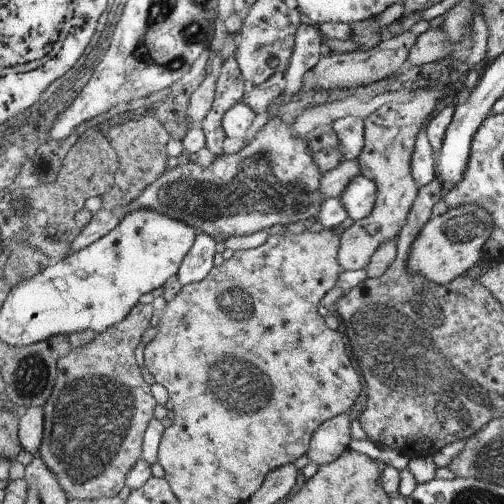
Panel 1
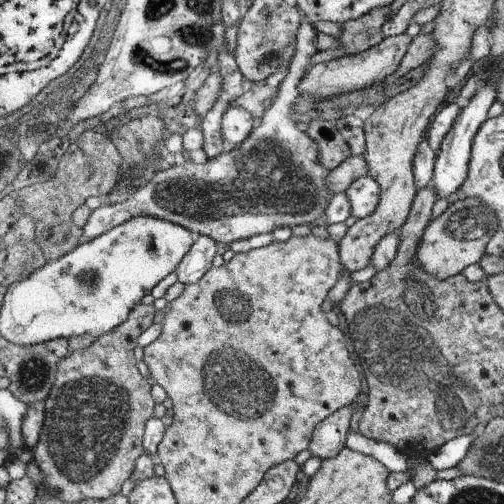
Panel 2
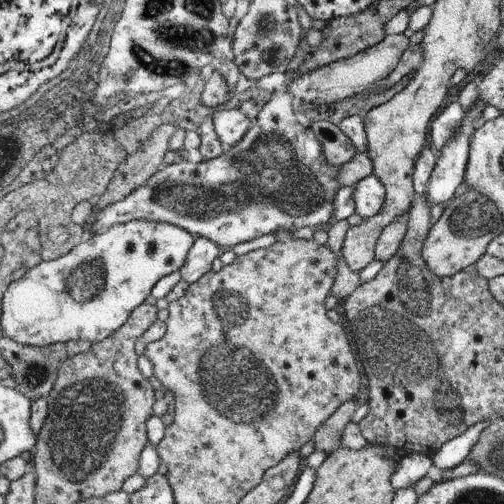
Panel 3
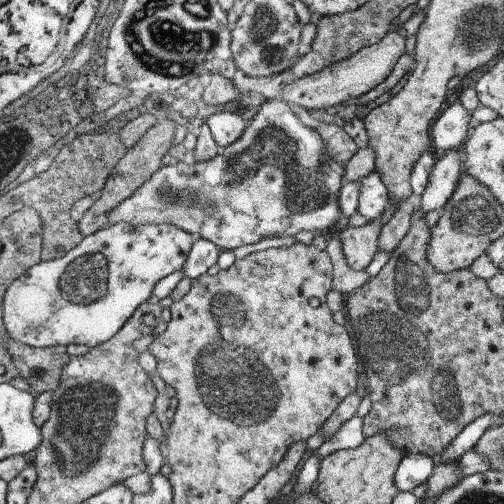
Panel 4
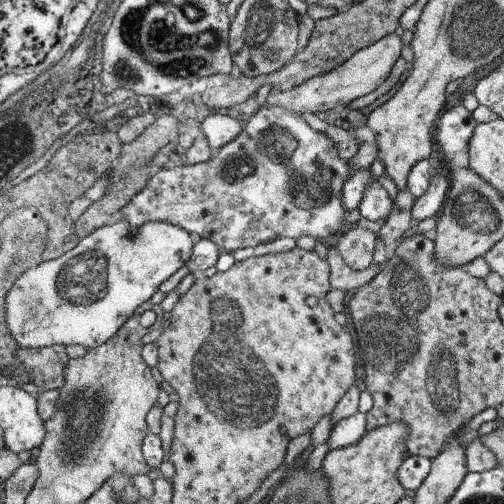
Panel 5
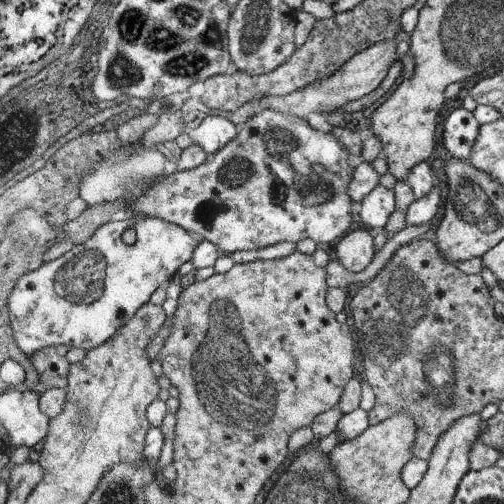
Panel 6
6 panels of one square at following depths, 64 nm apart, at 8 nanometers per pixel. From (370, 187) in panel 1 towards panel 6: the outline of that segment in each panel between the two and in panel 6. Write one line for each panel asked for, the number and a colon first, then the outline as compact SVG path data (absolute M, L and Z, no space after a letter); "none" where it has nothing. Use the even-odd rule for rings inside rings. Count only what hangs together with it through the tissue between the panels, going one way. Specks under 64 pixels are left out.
2: M357 178L347 190L345 196L351 206L351 216L363 220L371 216L379 202L379 184L373 178Z
3: M363 178L357 184L353 184L353 204L355 204L355 214L359 214L363 220L375 216L385 202L385 188L383 184L375 178Z
4: M373 170L369 176L359 180L359 200L357 200L357 212L367 218L367 222L379 220L383 210L389 206L389 194L387 186L379 178L379 174Z
5: M373 164L369 168L369 172L371 172L371 182L365 188L363 198L361 198L359 206L357 206L357 210L359 210L361 218L371 220L371 222L377 222L377 220L387 218L391 214L393 206L389 202L389 194L385 192L385 188L379 186L379 182L377 182L377 176L381 174L381 166L379 164Z
6: M375 186L355 208L359 212L359 218L363 226L375 234L383 230L391 214L395 214L395 192L387 190L383 186Z

